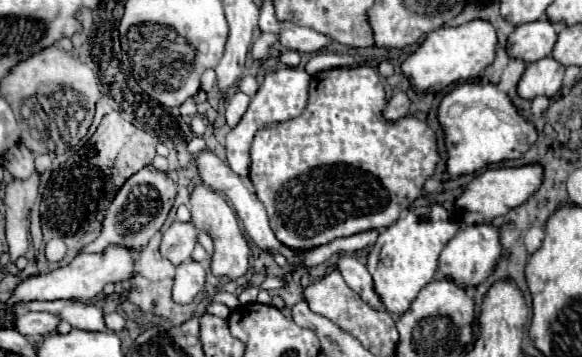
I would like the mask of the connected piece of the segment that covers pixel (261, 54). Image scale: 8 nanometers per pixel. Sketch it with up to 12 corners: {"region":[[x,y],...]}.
{"region":[[263,33],[251,47],[253,61],[265,61],[277,43],[273,33]]}

